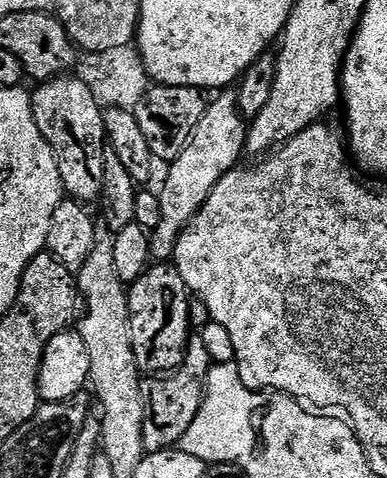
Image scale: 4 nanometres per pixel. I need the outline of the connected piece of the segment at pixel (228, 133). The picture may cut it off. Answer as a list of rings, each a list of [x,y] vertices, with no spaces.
[[[233,89],[222,90],[218,95],[221,96],[214,103],[212,100],[206,106],[203,118],[199,120],[199,125],[195,125],[195,133],[191,133],[191,141],[183,153],[168,164],[165,184],[159,187],[161,216],[149,241],[149,253],[154,260],[172,260],[178,237],[199,213],[207,197],[211,197],[211,189],[215,189],[221,178],[242,162],[241,154],[246,154],[247,120],[241,116],[239,96]]]

